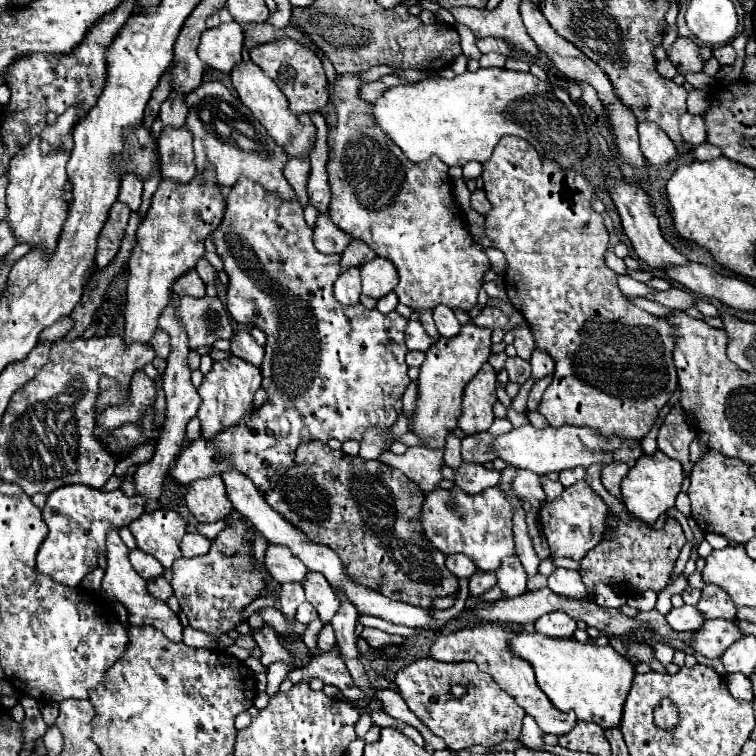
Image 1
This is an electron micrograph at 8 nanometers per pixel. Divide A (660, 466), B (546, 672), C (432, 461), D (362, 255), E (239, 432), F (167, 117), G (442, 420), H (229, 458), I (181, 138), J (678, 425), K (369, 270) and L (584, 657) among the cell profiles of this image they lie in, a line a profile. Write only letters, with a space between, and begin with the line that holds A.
A
B L
C
D
E H
F
G
I
J
K

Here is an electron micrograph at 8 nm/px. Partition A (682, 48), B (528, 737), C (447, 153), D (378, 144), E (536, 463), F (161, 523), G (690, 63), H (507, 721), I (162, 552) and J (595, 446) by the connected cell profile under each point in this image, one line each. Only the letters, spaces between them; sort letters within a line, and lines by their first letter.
A G
B
C
D
E J
F I
H

